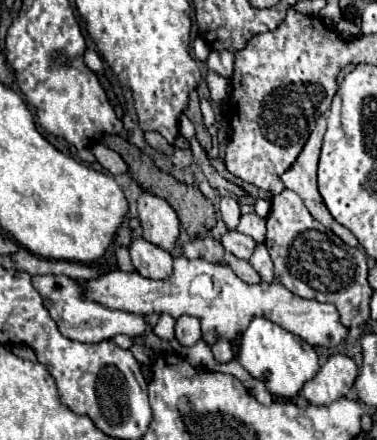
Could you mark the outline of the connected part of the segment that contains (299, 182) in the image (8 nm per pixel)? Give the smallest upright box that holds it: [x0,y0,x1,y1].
[280,118,358,246]

